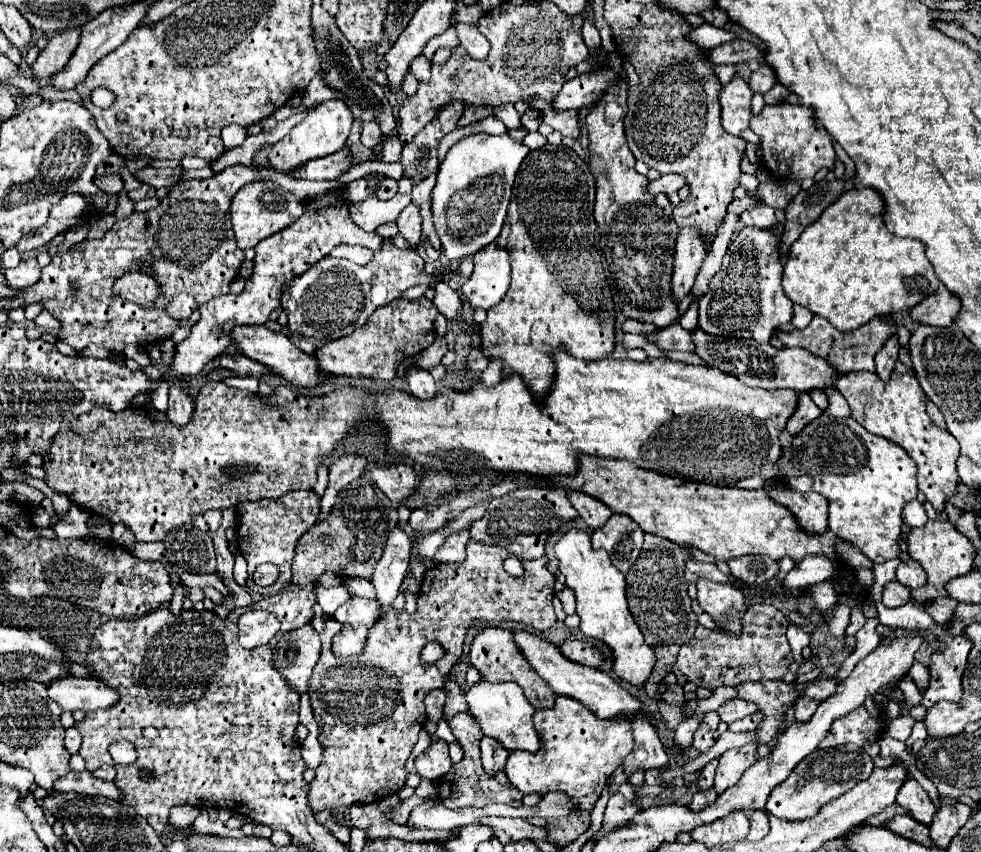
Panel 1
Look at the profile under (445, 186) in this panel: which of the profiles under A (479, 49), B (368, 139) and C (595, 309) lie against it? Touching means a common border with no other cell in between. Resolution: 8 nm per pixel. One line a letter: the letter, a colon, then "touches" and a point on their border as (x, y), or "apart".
A: apart
B: apart
C: touches (511, 194)

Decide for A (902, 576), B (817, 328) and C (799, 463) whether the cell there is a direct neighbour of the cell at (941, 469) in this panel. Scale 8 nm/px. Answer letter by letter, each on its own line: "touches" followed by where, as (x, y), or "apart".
A: apart
B: touches (858, 371)
C: touches (894, 443)

